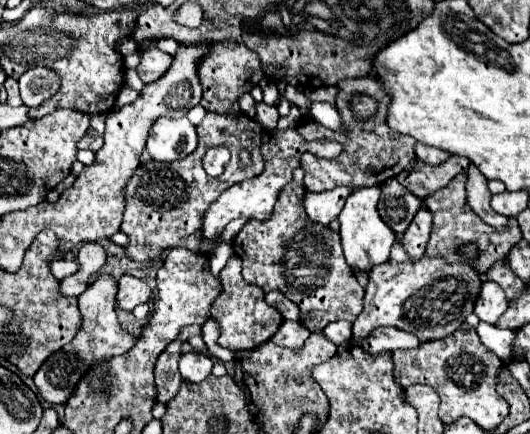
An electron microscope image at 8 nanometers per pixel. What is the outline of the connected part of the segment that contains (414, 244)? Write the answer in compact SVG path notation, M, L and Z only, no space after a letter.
M421 208L415 214L409 228L405 230L405 234L401 236L401 242L411 260L419 260L425 254L425 248L427 248L427 242L431 236L431 228L433 228L433 216L427 208Z

